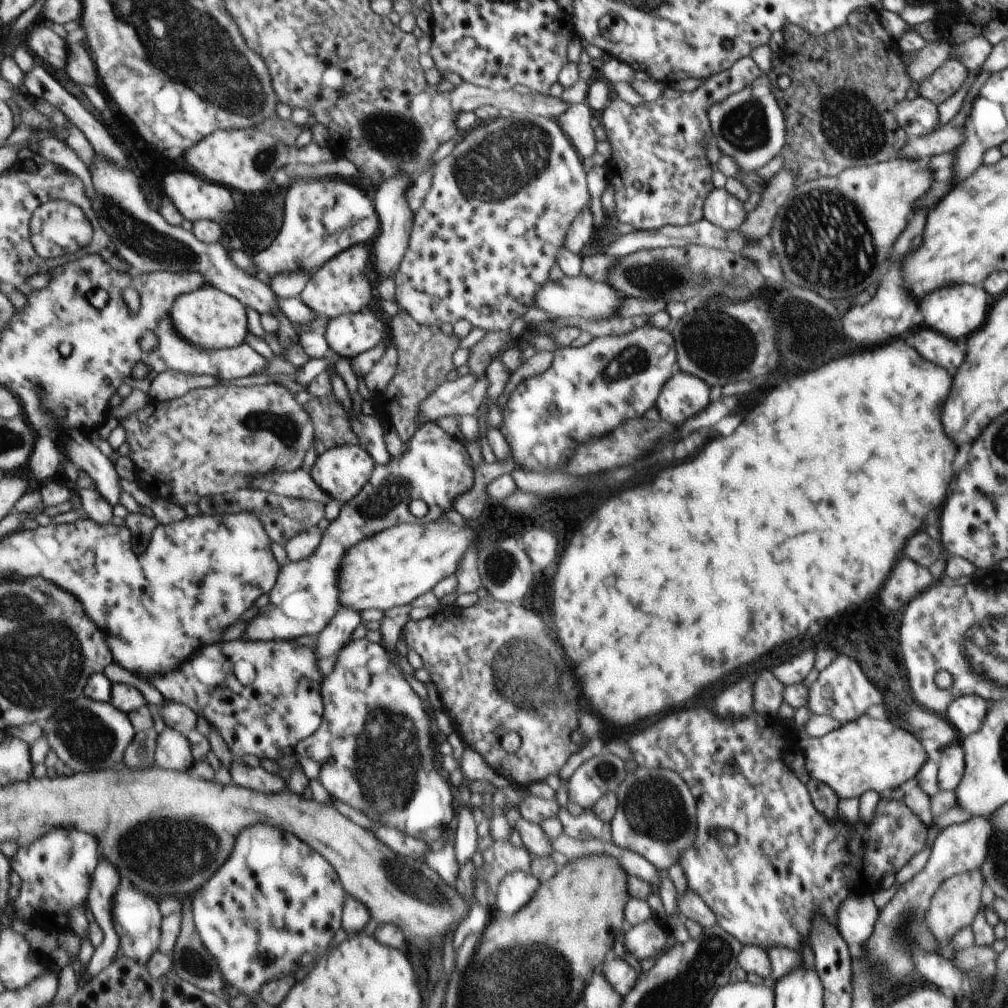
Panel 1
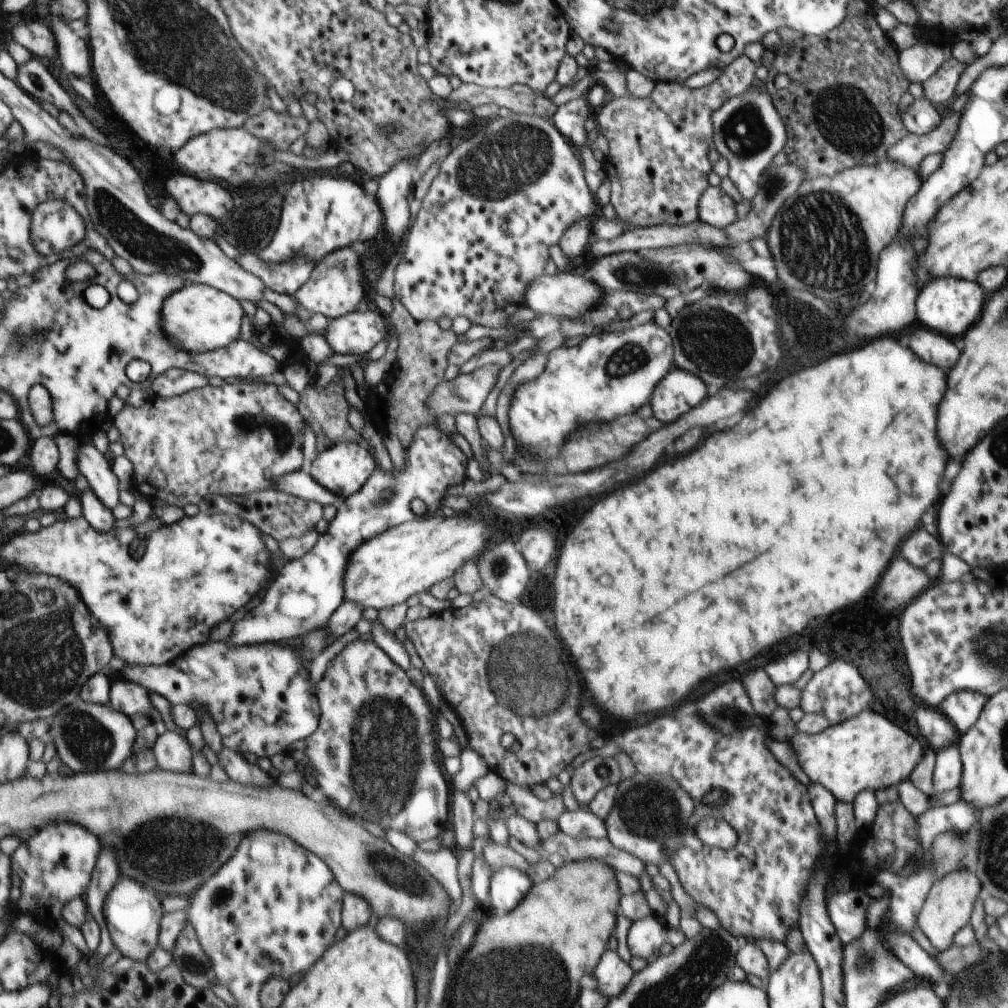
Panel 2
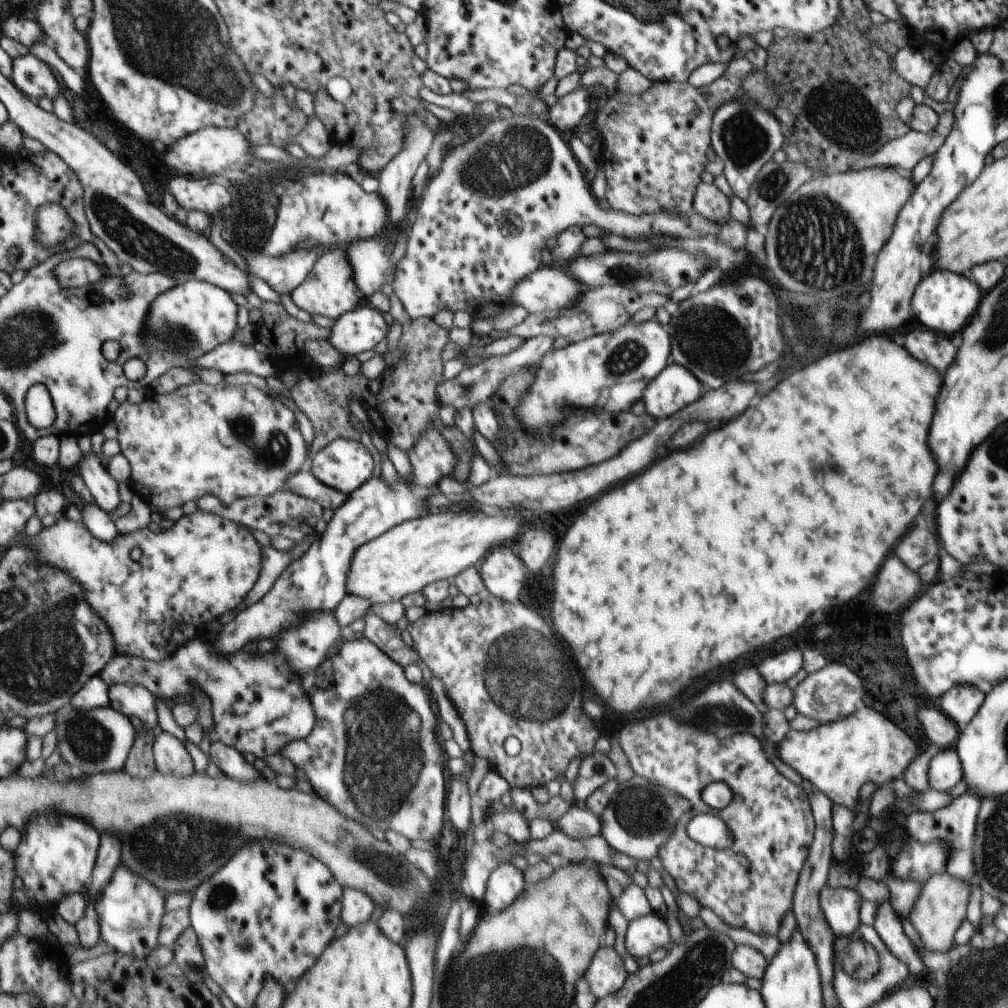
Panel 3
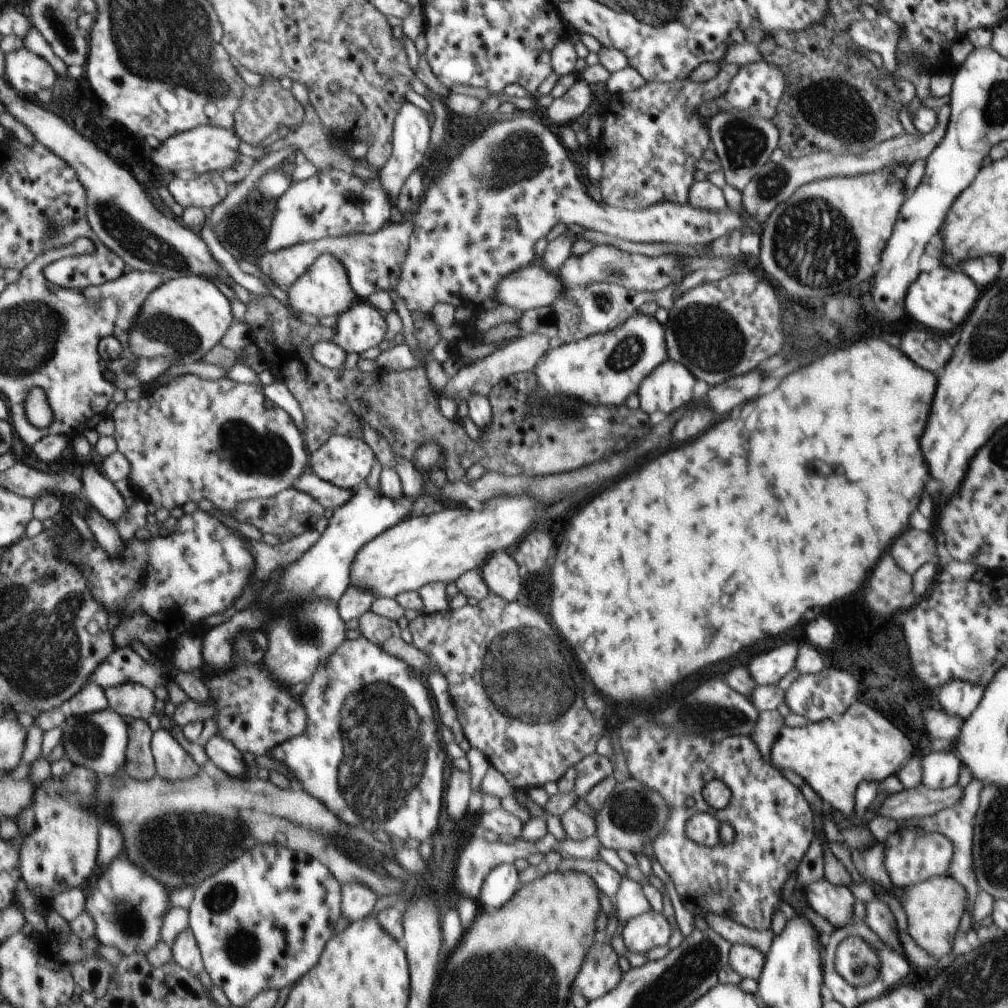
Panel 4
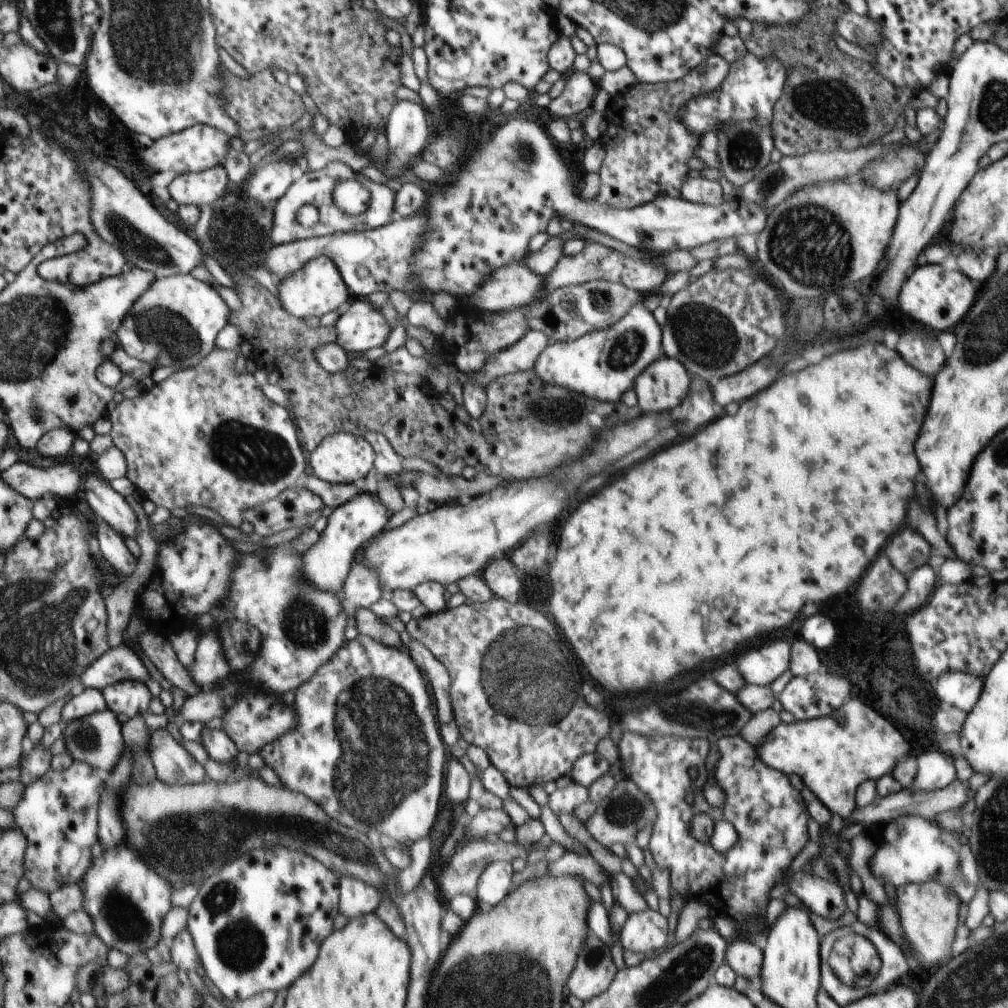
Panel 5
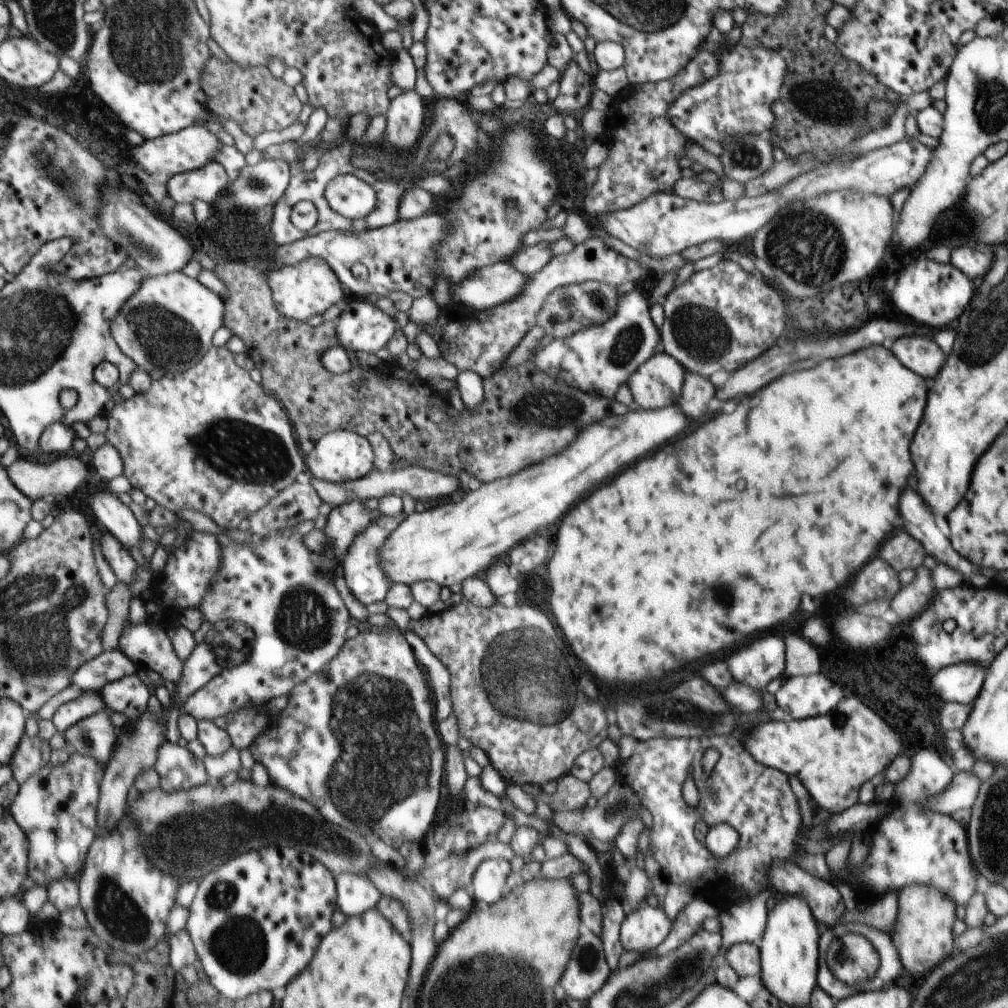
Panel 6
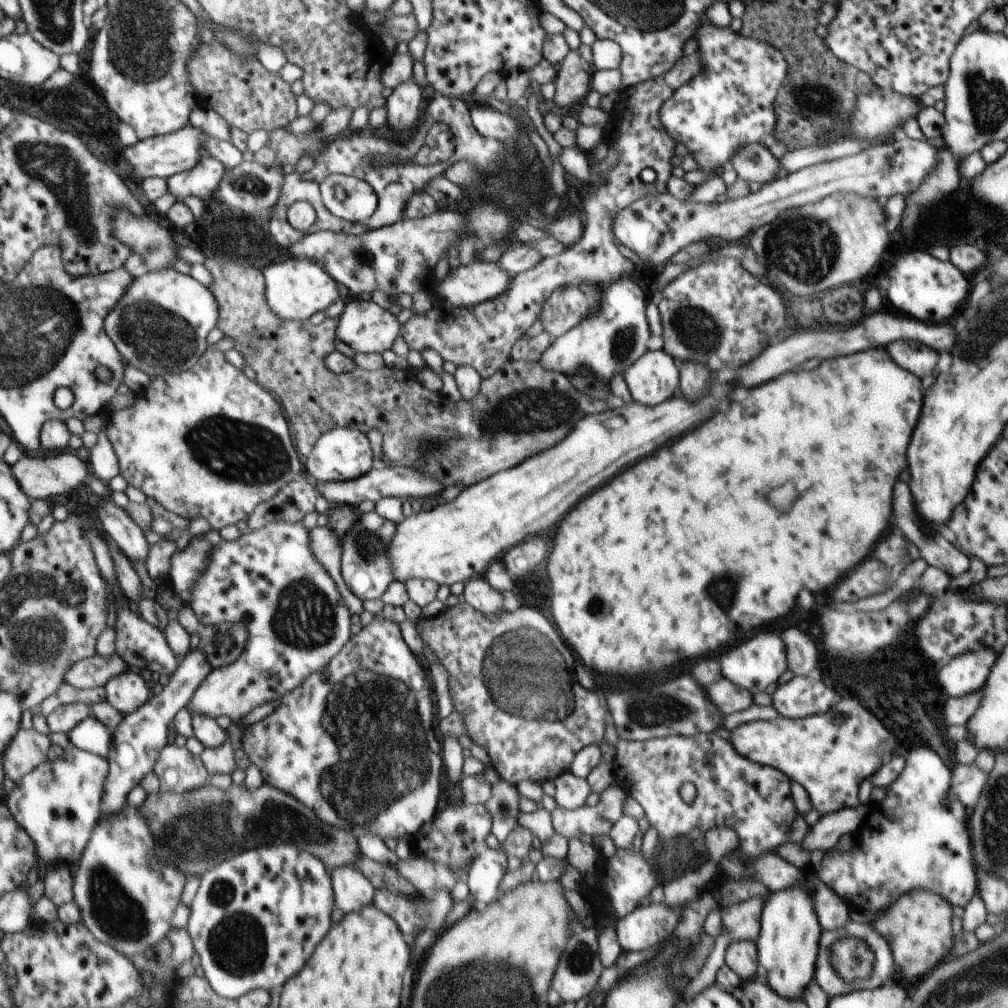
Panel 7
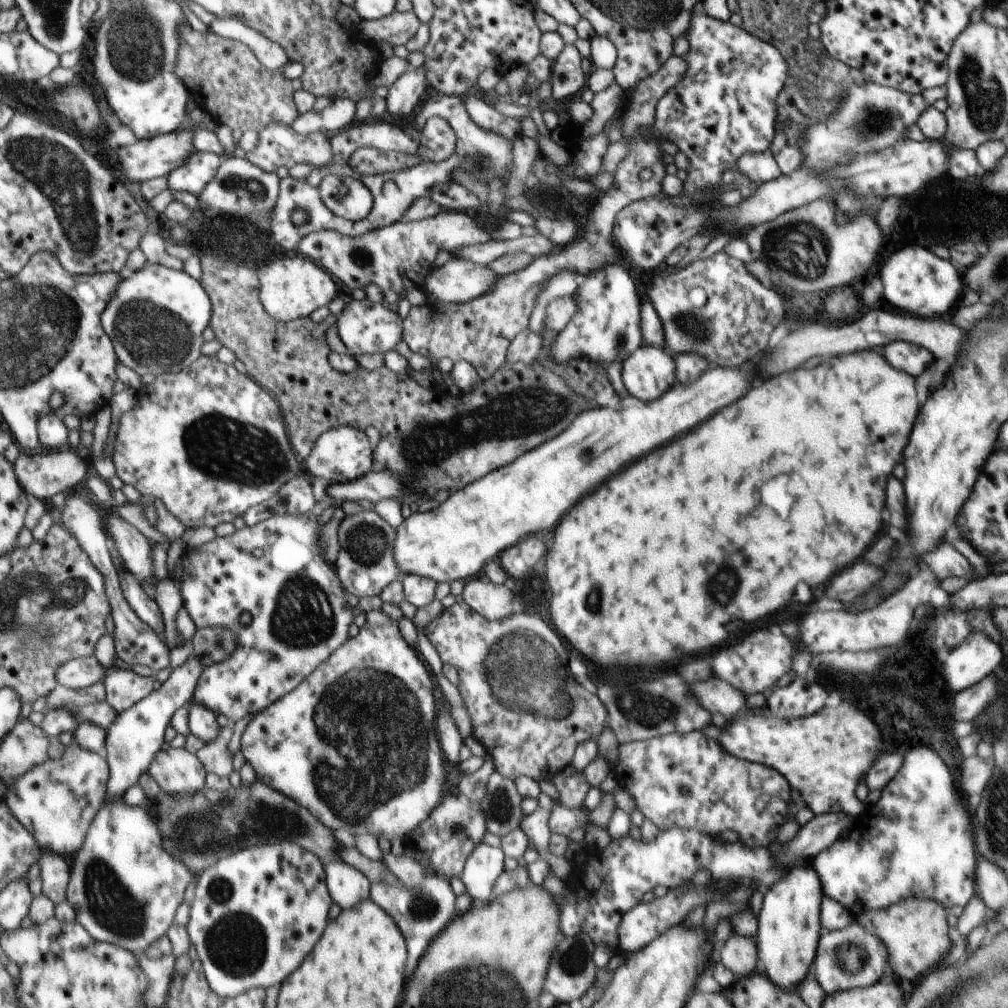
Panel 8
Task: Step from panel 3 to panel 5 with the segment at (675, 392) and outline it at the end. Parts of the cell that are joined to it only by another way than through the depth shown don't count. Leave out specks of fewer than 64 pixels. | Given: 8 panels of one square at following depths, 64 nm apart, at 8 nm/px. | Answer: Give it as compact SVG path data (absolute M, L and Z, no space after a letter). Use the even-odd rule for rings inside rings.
M664 355L640 374L634 389L644 412L668 412L684 400L690 386L684 367L678 359Z

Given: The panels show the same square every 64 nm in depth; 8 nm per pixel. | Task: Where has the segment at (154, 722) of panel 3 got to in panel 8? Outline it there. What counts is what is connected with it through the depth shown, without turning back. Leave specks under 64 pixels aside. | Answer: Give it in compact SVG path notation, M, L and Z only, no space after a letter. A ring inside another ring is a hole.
M112 670L105 680L107 686L107 701L118 710L126 713L133 706L142 702L156 691L154 678L140 676L134 670Z

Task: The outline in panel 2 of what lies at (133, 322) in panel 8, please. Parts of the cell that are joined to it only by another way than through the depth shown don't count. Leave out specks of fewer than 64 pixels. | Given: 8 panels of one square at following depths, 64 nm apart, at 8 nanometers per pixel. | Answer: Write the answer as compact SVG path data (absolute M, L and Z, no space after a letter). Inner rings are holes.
M204 283L186 285L165 302L164 326L171 341L181 349L193 353L205 353L230 346L243 335L244 306L240 299Z

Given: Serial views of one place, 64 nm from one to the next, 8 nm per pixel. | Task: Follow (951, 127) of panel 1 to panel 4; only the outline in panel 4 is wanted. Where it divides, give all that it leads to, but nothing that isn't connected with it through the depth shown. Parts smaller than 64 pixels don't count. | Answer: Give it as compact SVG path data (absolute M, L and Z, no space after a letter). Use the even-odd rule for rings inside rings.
M943 105L938 111L936 126L929 133L908 133L902 137L894 137L890 141L884 141L868 152L860 153L859 155L836 155L832 153L806 155L803 157L792 158L784 157L780 162L774 163L769 160L758 174L746 185L746 188L741 192L743 206L745 212L751 215L753 219L763 226L769 214L781 202L786 202L797 188L803 184L828 178L831 176L852 176L862 173L871 173L883 168L894 168L897 165L909 168L916 160L928 158L932 151L938 146L938 143L944 138L951 115L951 106Z

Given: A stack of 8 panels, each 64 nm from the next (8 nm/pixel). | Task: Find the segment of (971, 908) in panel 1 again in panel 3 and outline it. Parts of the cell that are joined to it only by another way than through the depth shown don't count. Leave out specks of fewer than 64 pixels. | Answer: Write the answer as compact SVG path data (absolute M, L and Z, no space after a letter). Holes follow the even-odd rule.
M947 870L932 875L924 884L923 892L909 920L918 931L926 950L943 953L952 948L954 934L966 918L966 906L970 906L972 885L964 879L951 875Z

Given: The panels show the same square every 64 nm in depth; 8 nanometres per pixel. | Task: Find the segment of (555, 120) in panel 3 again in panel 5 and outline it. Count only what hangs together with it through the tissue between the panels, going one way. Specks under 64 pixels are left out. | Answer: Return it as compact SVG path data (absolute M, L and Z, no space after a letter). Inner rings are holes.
M572 69L565 77L564 91L549 101L548 110L556 119L576 118L582 110L592 106L596 94L593 80L585 72Z

